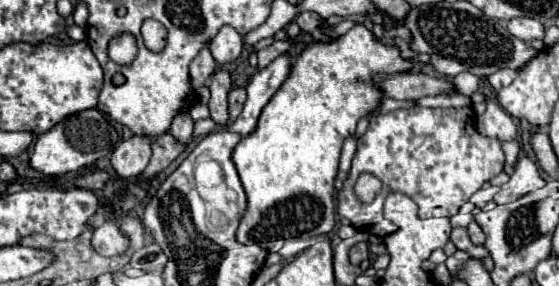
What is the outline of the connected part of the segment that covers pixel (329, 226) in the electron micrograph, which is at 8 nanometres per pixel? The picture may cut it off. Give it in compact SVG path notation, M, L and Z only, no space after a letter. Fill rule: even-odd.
M363 25L353 27L349 33L331 43L311 43L307 49L293 61L293 69L279 91L271 97L271 101L263 107L257 127L253 133L243 137L231 159L243 183L247 195L247 209L241 217L235 239L245 245L259 245L265 251L279 251L283 245L277 245L291 237L315 237L323 233L331 233L335 227L335 177L339 169L339 155L343 141L355 133L357 121L373 111L379 105L383 93L369 81L373 73L401 73L409 71L413 63L429 61L426 54L420 54L407 61L401 59L397 47L387 47L375 39L375 35Z

